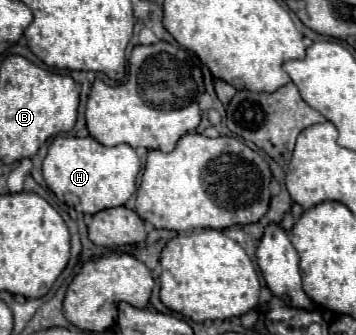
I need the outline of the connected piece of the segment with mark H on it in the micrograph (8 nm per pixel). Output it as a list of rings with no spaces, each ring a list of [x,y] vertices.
[[[57,136],[51,146],[49,152],[43,160],[43,176],[47,186],[55,192],[55,196],[63,202],[69,202],[77,212],[83,214],[95,214],[99,210],[111,208],[111,206],[123,206],[131,194],[137,190],[137,174],[139,174],[139,158],[135,154],[135,150],[129,144],[119,144],[119,146],[103,146],[99,144],[93,136],[87,138],[77,138],[77,136]]]

